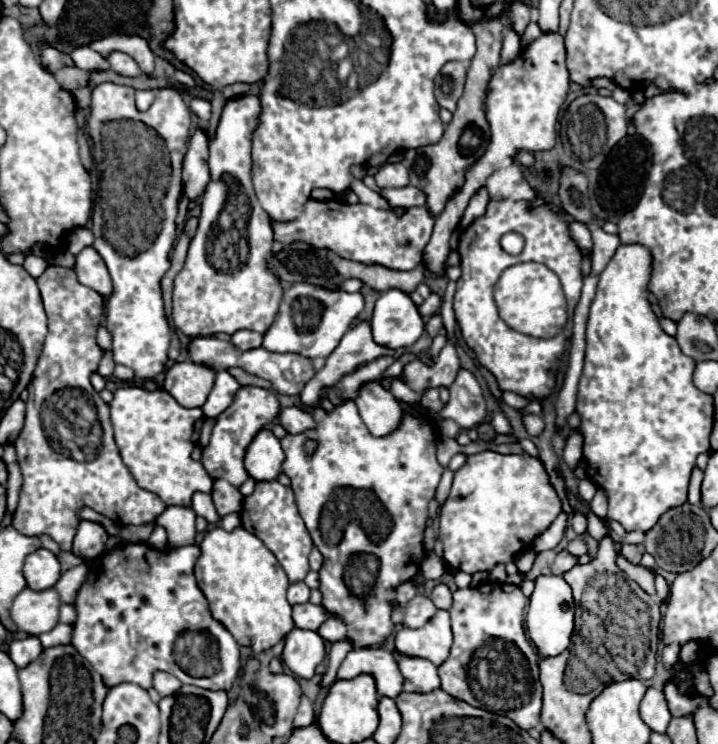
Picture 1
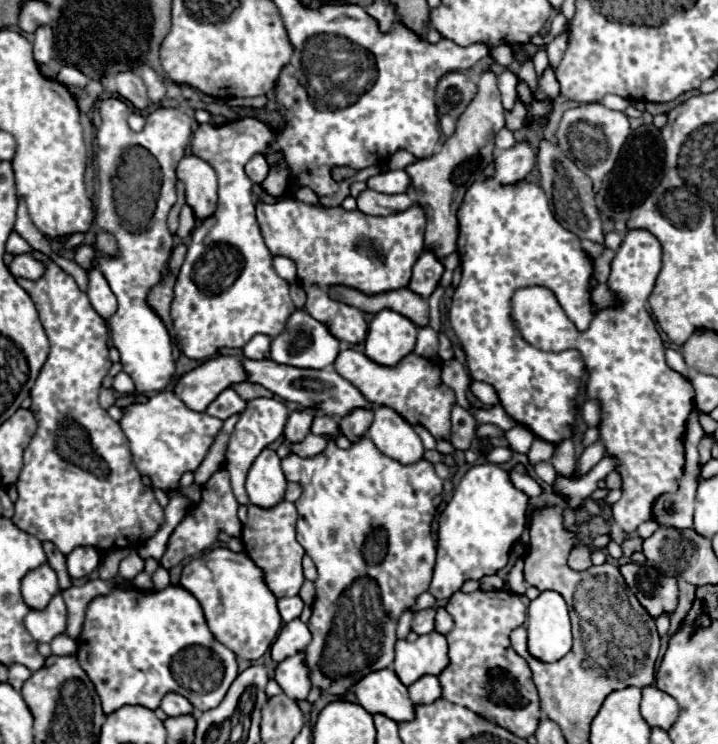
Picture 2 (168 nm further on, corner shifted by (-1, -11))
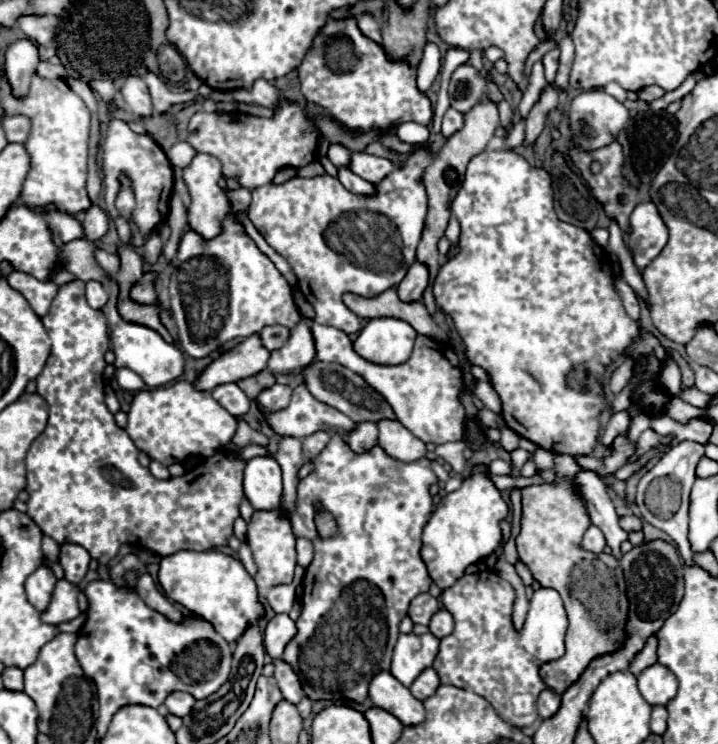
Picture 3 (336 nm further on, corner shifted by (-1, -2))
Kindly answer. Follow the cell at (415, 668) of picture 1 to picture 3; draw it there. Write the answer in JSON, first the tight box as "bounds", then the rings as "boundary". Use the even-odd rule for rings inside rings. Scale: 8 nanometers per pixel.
{"bounds":[409,668,439,700],"boundary":[[[433,668],[423,670],[423,672],[415,678],[415,682],[409,686],[411,694],[413,694],[417,700],[429,698],[437,688],[439,688],[439,676],[437,676],[437,672],[435,672]]]}

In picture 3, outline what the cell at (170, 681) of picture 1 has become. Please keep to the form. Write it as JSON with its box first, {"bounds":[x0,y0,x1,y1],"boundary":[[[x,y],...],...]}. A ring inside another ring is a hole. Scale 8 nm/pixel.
{"bounds":[165,692,195,718],"boundary":[[[171,692],[171,694],[165,698],[167,710],[169,710],[171,714],[175,714],[175,716],[181,716],[181,718],[191,712],[193,704],[195,704],[195,698],[193,698],[191,694],[187,694],[187,692]]]}

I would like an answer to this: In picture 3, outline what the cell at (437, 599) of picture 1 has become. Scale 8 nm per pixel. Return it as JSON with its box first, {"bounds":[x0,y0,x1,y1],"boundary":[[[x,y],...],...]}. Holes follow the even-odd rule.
{"bounds":[429,608,453,638],"boundary":[[[439,608],[439,610],[433,614],[431,622],[429,622],[429,630],[431,630],[437,638],[443,638],[443,636],[451,634],[451,632],[453,632],[453,616],[451,616],[451,612],[447,612],[445,608]]]}

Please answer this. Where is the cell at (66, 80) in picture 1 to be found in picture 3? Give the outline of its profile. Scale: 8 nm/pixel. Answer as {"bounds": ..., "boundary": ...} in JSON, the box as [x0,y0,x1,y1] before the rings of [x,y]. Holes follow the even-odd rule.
{"bounds":[143,72,193,112],"boundary":[[[147,72],[145,76],[143,76],[143,80],[147,82],[147,86],[149,86],[149,92],[151,92],[151,100],[153,100],[153,110],[155,112],[167,112],[173,104],[177,104],[177,102],[187,102],[187,100],[193,100],[193,96],[189,94],[189,96],[181,96],[181,94],[173,94],[169,88],[167,88],[167,84],[157,76],[157,74],[153,74],[153,72]]]}

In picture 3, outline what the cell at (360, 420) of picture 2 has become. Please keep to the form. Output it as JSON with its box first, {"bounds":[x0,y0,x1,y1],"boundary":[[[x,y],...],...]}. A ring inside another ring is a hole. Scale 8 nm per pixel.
{"bounds":[349,422,377,452],"boundary":[[[357,422],[349,432],[349,446],[353,452],[365,452],[377,444],[377,424],[375,422]]]}

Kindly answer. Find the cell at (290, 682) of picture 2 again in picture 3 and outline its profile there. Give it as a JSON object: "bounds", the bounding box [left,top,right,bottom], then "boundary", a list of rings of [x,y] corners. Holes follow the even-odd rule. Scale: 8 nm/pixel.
{"bounds":[273,660,305,704],"boundary":[[[275,660],[273,662],[275,666],[275,680],[283,692],[283,698],[297,704],[305,694],[303,694],[303,688],[301,688],[301,682],[299,682],[299,676],[291,670],[291,666],[287,666],[287,662],[283,660]]]}

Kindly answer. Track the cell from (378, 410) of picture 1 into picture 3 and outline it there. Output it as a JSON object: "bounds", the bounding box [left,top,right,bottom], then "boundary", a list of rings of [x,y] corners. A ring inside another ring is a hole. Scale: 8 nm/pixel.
{"bounds":[379,420,425,462],"boundary":[[[383,420],[379,426],[379,446],[401,462],[413,462],[425,456],[425,442],[411,434],[399,420]]]}

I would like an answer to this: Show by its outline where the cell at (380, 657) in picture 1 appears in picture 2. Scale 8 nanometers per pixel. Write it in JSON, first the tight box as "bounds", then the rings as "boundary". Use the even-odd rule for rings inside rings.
{"bounds":[353,669,415,723],"boundary":[[[383,669],[367,675],[355,683],[353,693],[359,699],[359,705],[371,715],[383,713],[397,723],[415,719],[415,707],[409,699],[407,687],[399,681],[393,669]]]}

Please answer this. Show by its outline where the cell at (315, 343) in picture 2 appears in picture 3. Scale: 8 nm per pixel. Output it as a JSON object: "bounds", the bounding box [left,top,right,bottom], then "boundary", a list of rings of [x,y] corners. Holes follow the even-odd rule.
{"bounds":[269,318,315,372],"boundary":[[[303,318],[293,330],[285,346],[277,348],[269,356],[269,368],[275,372],[299,370],[315,358],[315,338],[311,334],[311,322]]]}

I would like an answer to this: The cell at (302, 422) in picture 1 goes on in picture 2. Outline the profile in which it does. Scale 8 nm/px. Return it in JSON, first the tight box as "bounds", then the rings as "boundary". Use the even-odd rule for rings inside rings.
{"bounds":[291,435,327,457],"boundary":[[[307,435],[307,439],[303,439],[303,443],[295,443],[295,447],[291,447],[291,451],[299,457],[313,457],[319,455],[327,445],[327,437],[321,435]]]}

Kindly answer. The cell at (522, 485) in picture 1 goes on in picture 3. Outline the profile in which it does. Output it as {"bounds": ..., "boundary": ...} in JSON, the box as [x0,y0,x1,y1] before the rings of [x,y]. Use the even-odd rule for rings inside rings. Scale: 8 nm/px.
{"bounds":[421,464,509,588],"boundary":[[[477,464],[471,468],[469,476],[463,480],[461,488],[443,496],[439,508],[435,508],[423,530],[423,548],[421,556],[429,570],[431,580],[441,588],[451,588],[465,572],[467,566],[479,562],[493,554],[501,542],[501,520],[509,516],[509,504],[503,500],[501,492],[489,478],[489,470],[485,464]]]}

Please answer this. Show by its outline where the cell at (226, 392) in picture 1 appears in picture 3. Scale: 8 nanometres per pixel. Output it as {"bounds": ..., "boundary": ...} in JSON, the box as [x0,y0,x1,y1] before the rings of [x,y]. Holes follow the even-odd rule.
{"bounds":[211,384,251,418],"boundary":[[[221,384],[211,394],[227,412],[231,412],[237,418],[251,408],[251,400],[245,396],[245,392],[237,384]]]}

